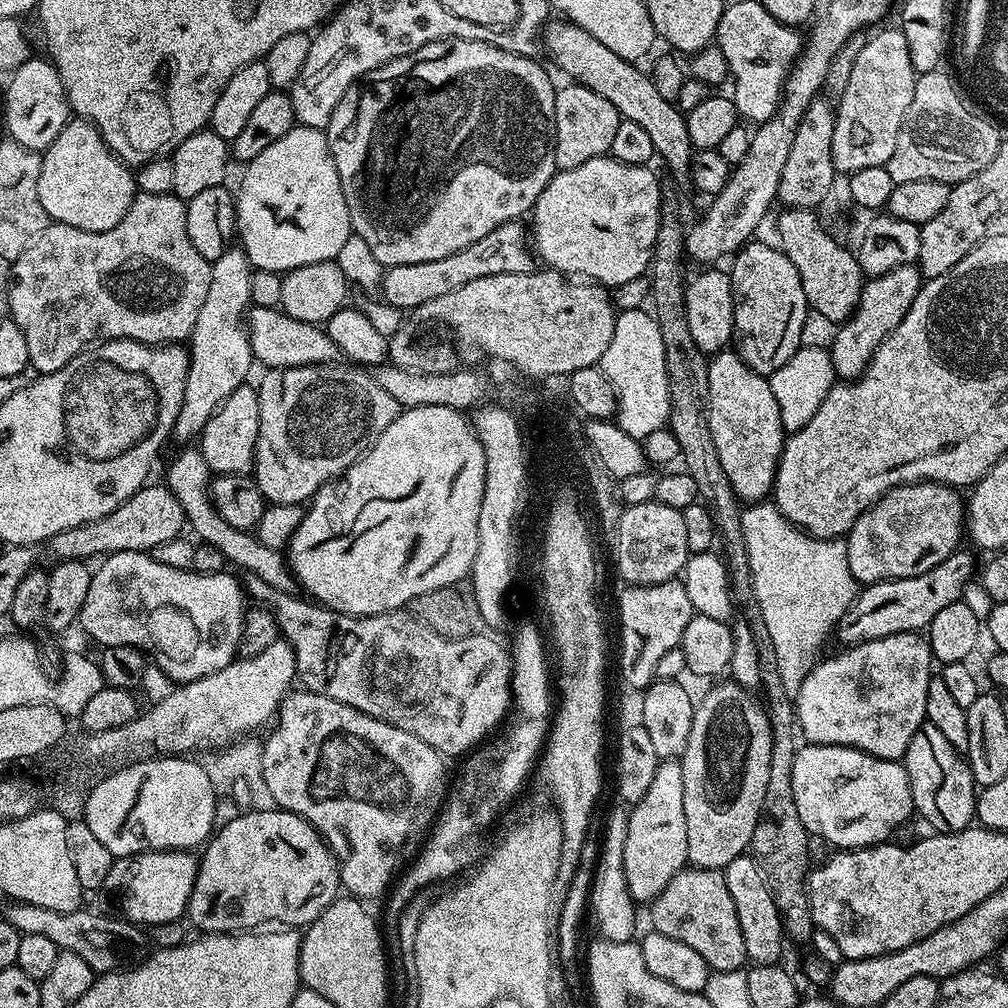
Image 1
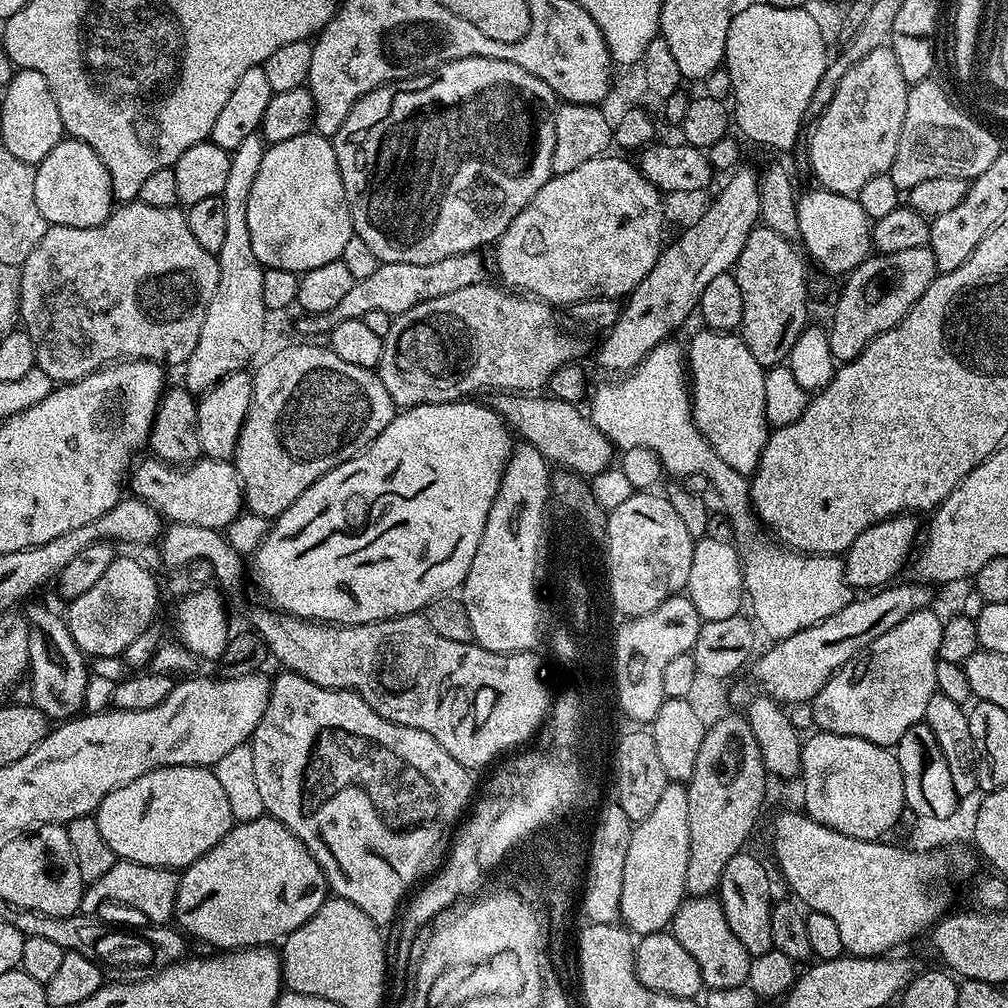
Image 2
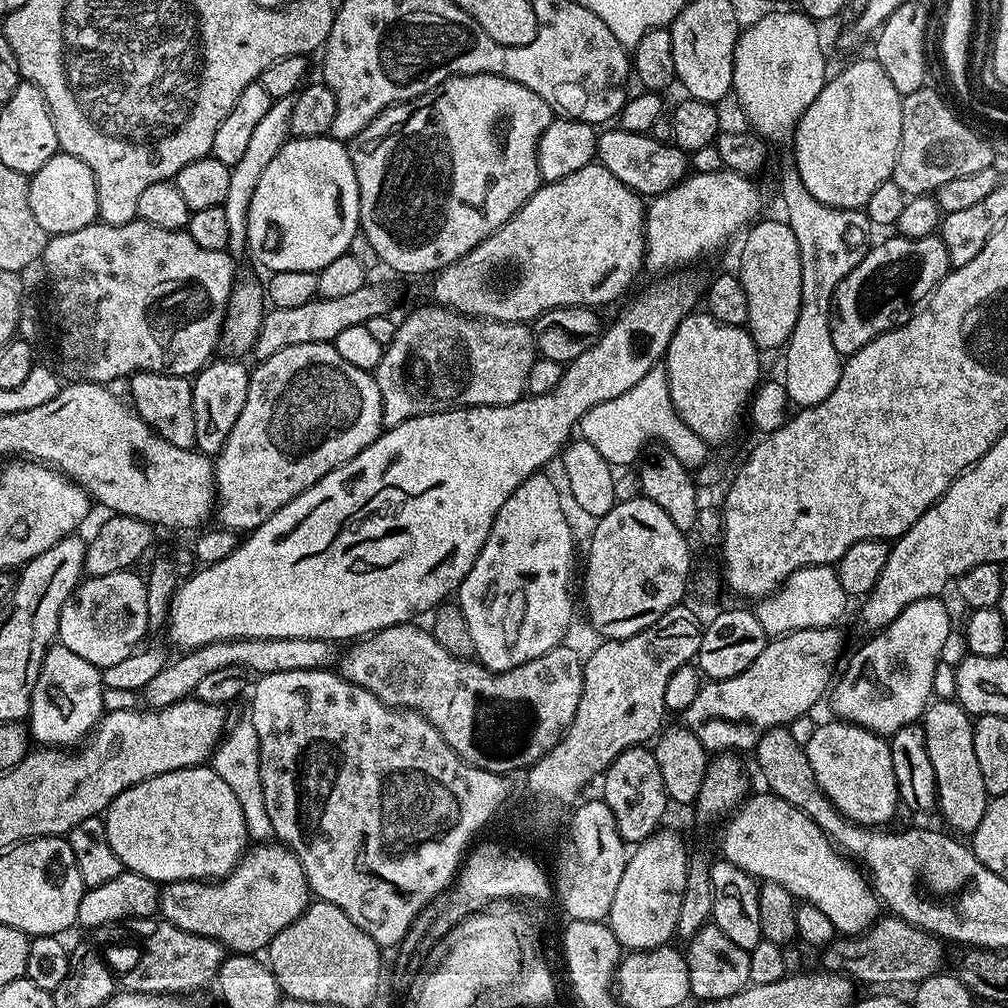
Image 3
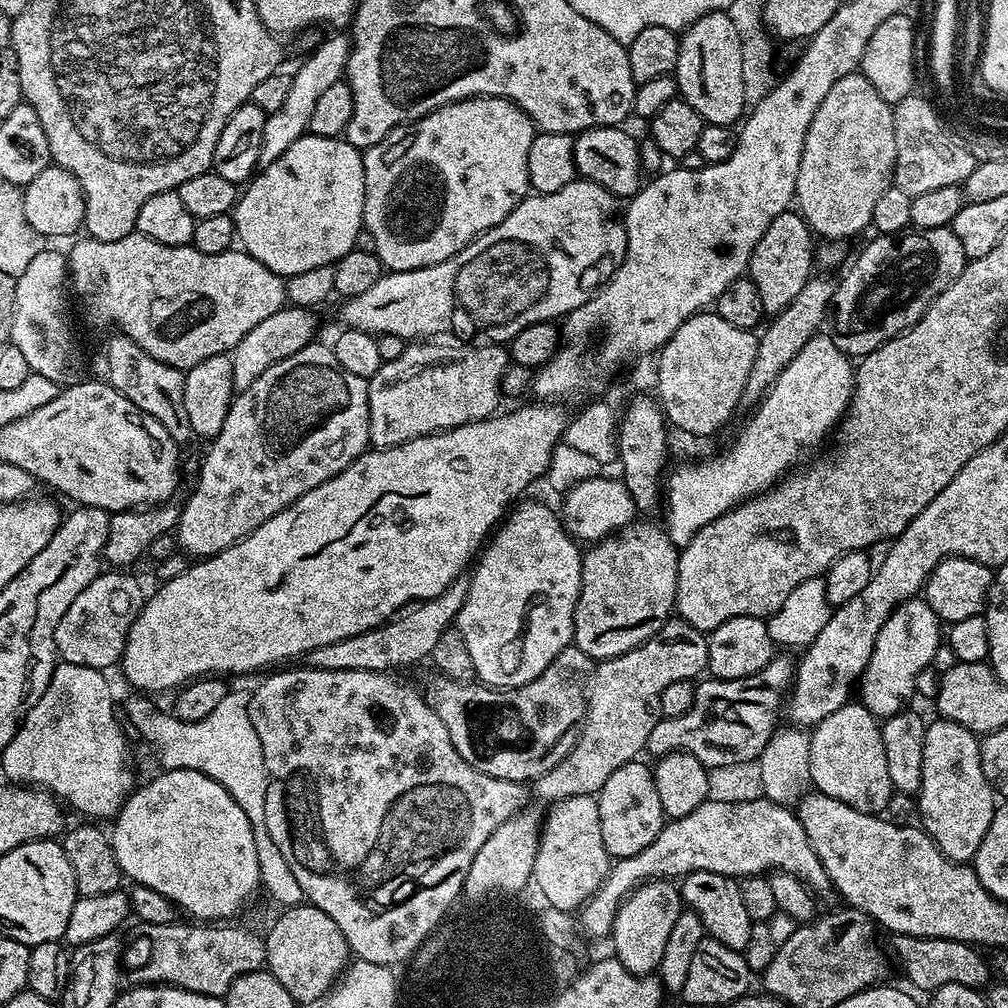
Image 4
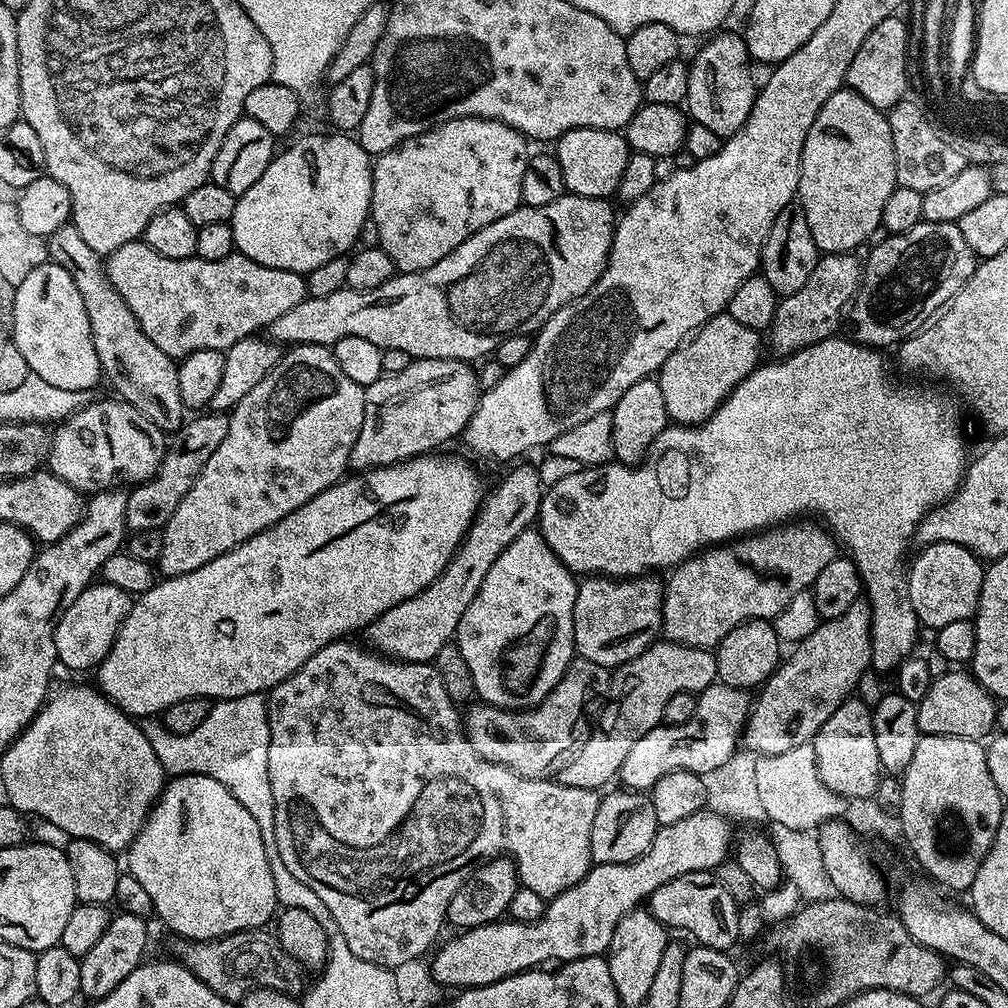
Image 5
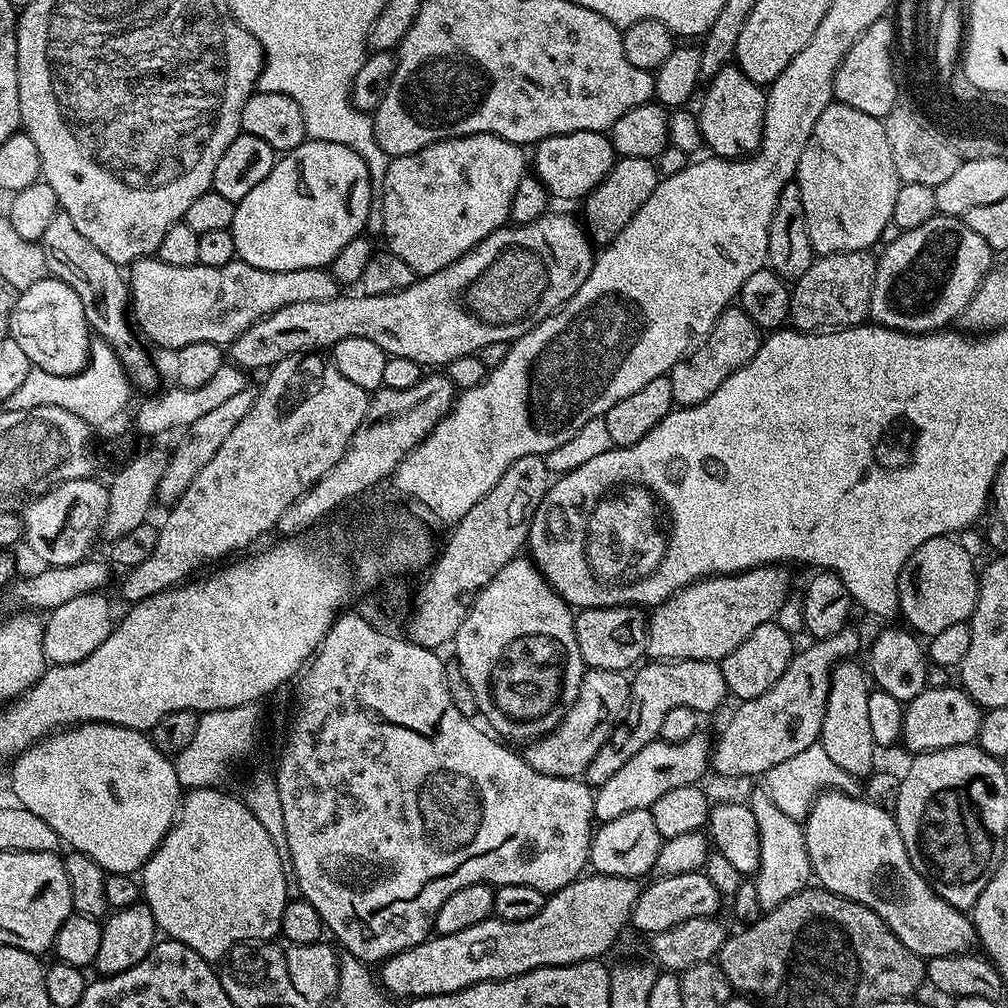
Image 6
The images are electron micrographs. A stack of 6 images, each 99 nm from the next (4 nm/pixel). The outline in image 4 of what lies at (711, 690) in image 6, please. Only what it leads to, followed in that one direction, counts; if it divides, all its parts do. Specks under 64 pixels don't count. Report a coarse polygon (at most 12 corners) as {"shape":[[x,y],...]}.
{"shape":[[670,618],[595,665],[576,745],[540,800],[596,796],[647,749],[662,690],[708,666],[708,636]]}

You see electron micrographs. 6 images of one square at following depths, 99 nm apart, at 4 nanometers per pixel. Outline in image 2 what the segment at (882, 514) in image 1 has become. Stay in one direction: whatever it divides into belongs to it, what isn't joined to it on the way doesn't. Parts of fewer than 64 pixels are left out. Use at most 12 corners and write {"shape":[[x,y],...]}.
{"shape":[[912,514],[871,524],[848,547],[853,590],[879,590],[917,547]]}

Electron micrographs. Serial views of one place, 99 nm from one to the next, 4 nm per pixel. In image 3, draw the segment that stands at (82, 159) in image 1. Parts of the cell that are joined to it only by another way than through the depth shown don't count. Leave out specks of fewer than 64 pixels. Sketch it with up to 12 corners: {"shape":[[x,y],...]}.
{"shape":[[57,151],[28,181],[49,237],[97,223],[90,166]]}

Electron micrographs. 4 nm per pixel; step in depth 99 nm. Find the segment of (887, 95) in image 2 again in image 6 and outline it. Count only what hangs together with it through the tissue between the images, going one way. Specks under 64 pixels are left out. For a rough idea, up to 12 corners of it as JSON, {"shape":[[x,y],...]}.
{"shape":[[833,102],[794,181],[813,253],[862,252],[900,179],[883,119]]}

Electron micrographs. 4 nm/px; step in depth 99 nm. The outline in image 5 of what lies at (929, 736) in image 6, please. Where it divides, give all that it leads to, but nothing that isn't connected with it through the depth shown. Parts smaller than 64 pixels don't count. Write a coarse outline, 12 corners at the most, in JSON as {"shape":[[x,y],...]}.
{"shape":[[971,671],[933,679],[917,703],[925,736],[983,741],[996,697]]}

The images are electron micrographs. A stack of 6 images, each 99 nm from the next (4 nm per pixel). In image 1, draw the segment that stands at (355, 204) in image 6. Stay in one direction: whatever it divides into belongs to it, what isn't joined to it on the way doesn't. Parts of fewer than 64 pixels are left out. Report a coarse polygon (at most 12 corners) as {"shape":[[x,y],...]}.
{"shape":[[318,128],[243,165],[239,247],[253,269],[335,260],[353,234]]}

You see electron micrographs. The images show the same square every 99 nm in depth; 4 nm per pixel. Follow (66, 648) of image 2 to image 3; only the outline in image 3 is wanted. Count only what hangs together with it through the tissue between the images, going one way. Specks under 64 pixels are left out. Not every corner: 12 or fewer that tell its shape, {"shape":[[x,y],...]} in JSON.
{"shape":[[53,642],[31,739],[75,749],[105,713],[101,669]]}

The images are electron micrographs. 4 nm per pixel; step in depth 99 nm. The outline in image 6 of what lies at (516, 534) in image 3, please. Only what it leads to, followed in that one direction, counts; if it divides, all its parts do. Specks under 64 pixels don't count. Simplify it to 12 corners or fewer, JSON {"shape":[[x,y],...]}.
{"shape":[[528,558],[458,626],[455,663],[508,742],[553,732],[586,671]]}

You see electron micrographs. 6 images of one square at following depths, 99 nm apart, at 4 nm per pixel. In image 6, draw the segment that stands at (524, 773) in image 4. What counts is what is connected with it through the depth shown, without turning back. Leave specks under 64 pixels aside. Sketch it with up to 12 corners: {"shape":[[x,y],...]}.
{"shape":[[588,668],[564,721],[523,749],[538,774],[583,777],[628,710],[629,677]]}

